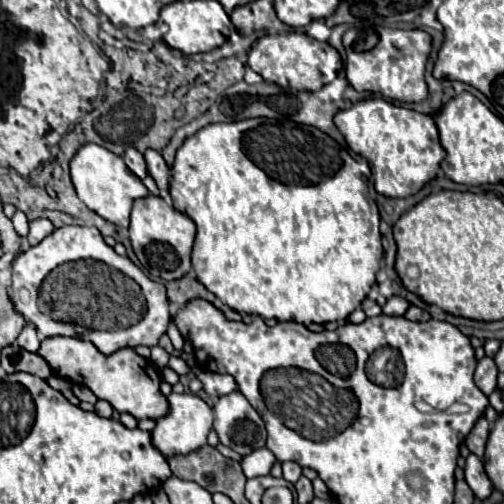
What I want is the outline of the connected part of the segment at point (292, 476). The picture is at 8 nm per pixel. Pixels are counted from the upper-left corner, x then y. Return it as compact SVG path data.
M294 461L282 463L282 471L284 471L284 479L286 479L288 483L296 483L298 477L302 475L302 467L300 467L298 463L294 463Z

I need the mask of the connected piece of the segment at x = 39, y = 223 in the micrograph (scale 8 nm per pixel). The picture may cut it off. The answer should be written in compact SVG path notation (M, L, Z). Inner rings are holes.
M34 219L30 221L30 231L28 231L28 243L30 245L38 245L46 235L50 235L54 231L54 225L50 223L50 219Z

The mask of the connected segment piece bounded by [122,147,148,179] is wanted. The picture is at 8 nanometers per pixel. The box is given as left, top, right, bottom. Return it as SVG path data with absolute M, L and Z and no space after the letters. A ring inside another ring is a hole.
M134 147L126 149L126 153L122 155L122 159L124 159L124 163L128 165L128 169L130 169L136 177L144 179L144 177L148 175L148 171L146 171L146 163L144 163L144 155L142 155L140 151L136 151Z

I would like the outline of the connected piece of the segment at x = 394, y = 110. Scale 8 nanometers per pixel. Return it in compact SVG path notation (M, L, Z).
M382 97L354 103L350 109L340 111L334 117L334 123L340 129L340 133L344 135L348 149L362 155L370 163L370 169L374 175L374 187L380 195L386 195L386 197L408 197L408 195L418 193L428 181L432 181L436 177L440 161L446 155L446 151L442 151L442 145L438 139L436 123L430 115L424 115L424 113L418 113L418 111L412 111L406 107L396 107L388 101L384 101Z

